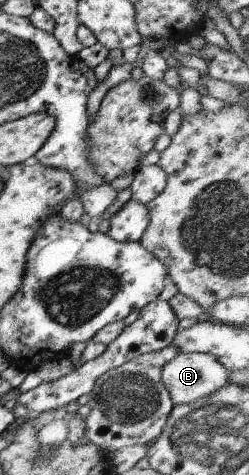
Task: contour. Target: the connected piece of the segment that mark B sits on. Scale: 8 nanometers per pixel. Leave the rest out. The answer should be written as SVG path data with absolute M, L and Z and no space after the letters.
M180 353L163 367L162 383L168 390L173 406L190 405L228 387L231 383L228 374L228 370L212 354Z

